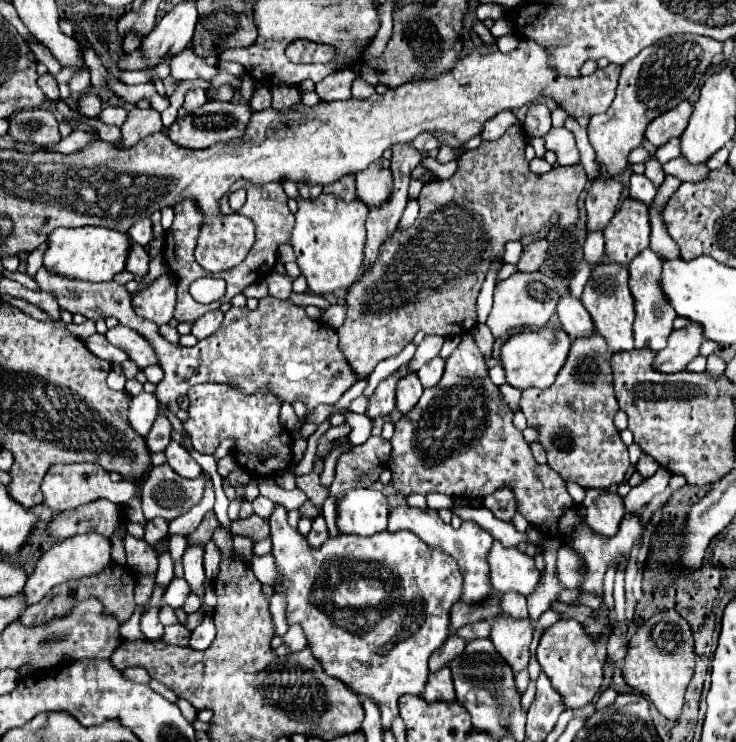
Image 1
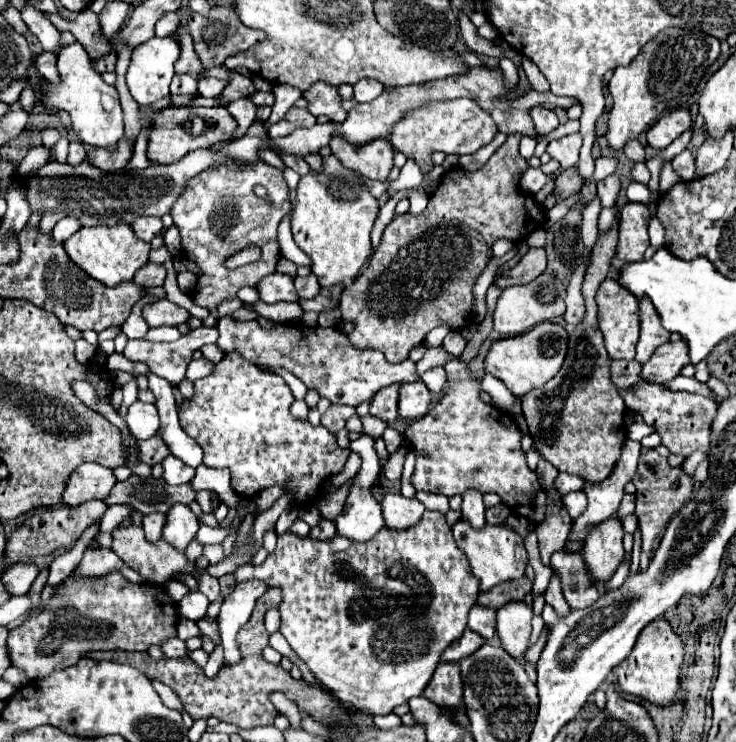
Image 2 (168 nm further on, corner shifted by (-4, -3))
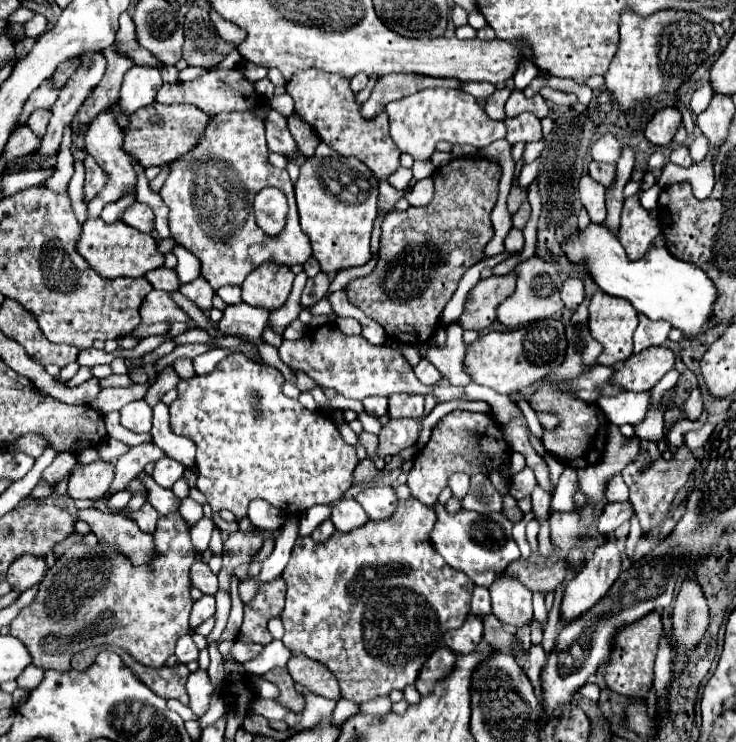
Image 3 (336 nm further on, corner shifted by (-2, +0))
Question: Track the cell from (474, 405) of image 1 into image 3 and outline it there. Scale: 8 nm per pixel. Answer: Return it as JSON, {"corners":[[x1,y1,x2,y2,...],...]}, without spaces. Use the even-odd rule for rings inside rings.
{"corners":[[453,411,437,421,429,443,415,455,415,465,409,471,407,485,411,495,419,499,423,505,433,505,439,493,447,487,447,481,453,473,465,473,469,477,481,473,503,473,505,477,513,477,511,473,511,449,503,437,499,423,489,413,473,413,473,411]]}

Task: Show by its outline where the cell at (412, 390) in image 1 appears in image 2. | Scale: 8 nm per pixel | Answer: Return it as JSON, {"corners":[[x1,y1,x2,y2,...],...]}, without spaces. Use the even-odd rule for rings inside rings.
{"corners":[[403,384,399,388,399,416,405,420,419,420,429,412,431,392,425,384]]}

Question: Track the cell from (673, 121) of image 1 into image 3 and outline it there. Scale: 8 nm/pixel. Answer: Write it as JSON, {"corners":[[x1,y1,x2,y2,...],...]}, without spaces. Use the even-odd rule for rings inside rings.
{"corners":[[663,107,645,125,645,131,643,131,645,139,653,145,665,147,671,143,677,129,681,127,681,123,683,123,683,119,681,119,681,111,677,107]]}

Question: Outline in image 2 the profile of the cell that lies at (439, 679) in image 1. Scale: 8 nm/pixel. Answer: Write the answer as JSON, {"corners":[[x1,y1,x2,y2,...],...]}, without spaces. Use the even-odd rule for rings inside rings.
{"corners":[[439,662,423,696,441,708,453,708,461,704,461,692,463,692,463,684,459,674,459,664]]}

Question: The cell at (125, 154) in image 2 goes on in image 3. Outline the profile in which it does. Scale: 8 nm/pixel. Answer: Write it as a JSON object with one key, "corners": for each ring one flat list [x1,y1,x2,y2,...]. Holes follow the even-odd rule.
{"corners":[[85,157,85,201,91,201,103,187,105,187,105,181,109,177,105,177,105,171,97,165,97,161,93,161,93,157]]}

